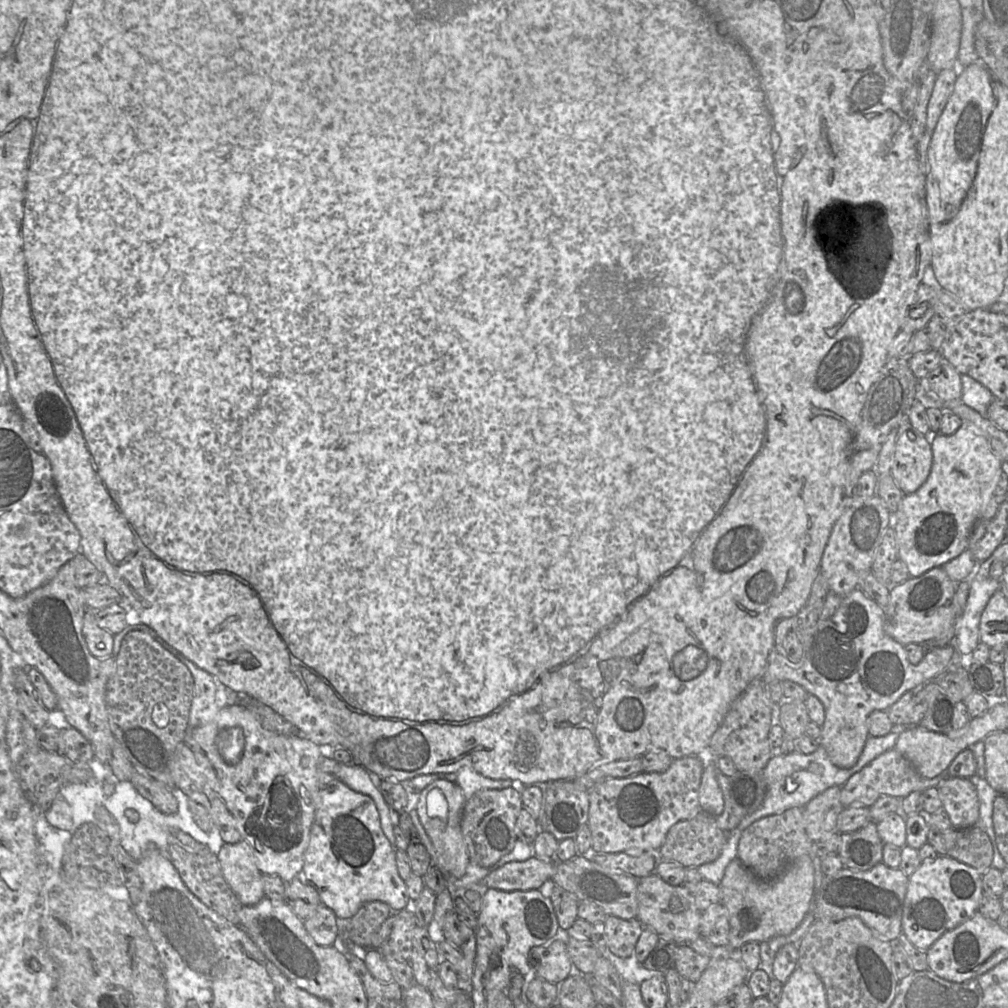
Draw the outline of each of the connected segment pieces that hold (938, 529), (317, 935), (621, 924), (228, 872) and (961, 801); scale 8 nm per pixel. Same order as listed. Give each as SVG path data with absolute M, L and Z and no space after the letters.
M963 421L952 435L931 435L931 449L933 463L927 480L916 492L903 496L898 512L893 515L897 559L906 564L913 578L944 566L968 549L972 529L982 519L1007 468L993 454L988 439L969 421Z
M320 904L312 915L304 919L303 926L316 945L332 946L338 934L333 911Z
M607 916L604 926L607 935L606 954L621 958L630 957L644 929L642 923L637 918Z
M243 841L223 843L216 857L225 882L242 906L253 906L264 898L262 874Z
M945 778L936 788L942 809L954 829L976 826L979 818L979 799L969 778Z

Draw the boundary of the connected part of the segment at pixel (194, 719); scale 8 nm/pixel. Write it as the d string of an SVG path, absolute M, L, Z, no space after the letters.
M144 623L126 626L121 632L114 634L113 657L119 654L124 637L130 631L136 630L148 634L191 672L194 679L194 695L188 720L189 730L210 722L220 708L238 705L239 696L248 696L244 693L237 693L217 681L210 673L199 668L195 663L183 656L179 651L165 642L156 631Z

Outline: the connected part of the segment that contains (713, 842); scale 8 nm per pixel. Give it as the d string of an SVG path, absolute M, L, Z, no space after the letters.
M700 811L695 817L672 825L659 848L662 859L674 861L685 868L699 867L717 859L727 842L727 833L718 826L716 817Z

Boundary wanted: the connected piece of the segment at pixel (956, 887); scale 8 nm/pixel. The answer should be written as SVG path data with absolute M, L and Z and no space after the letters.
M949 856L922 862L909 877L903 903L902 933L918 949L926 951L945 932L971 918L983 897L982 874Z

